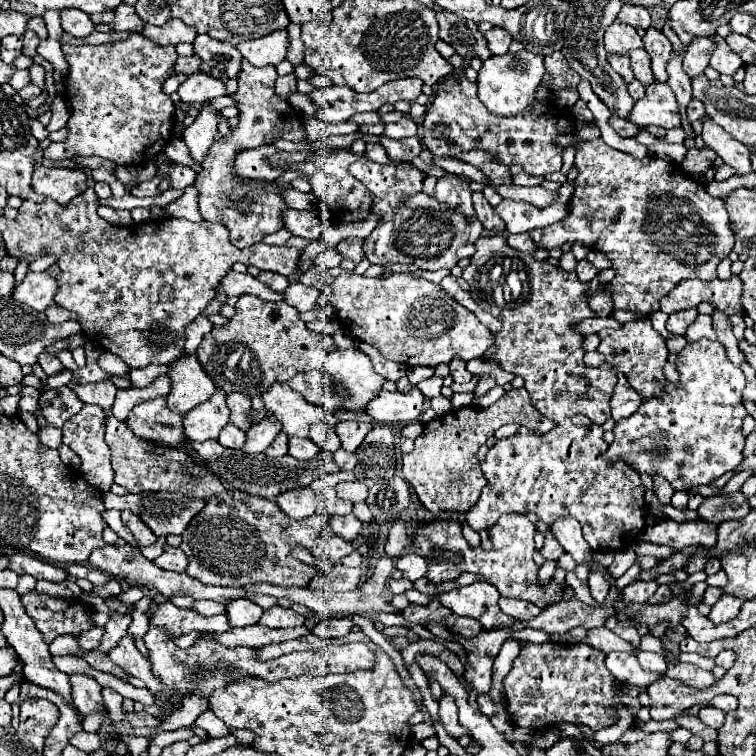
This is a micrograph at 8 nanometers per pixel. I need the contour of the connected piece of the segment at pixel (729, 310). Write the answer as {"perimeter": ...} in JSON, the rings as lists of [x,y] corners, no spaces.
{"perimeter":[[[732,275],[726,281],[684,279],[684,283],[678,283],[664,299],[660,299],[660,309],[664,313],[674,313],[688,307],[696,307],[700,301],[708,301],[726,315],[734,315],[734,313],[744,315],[740,297],[742,297],[742,279],[738,275]]]}

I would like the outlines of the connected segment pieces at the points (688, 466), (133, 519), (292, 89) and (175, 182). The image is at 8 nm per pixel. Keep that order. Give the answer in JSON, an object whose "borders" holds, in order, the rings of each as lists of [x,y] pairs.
{"borders":[[[[700,339],[700,343],[688,343],[678,353],[676,369],[680,371],[678,385],[666,385],[664,397],[652,397],[644,401],[634,415],[616,423],[616,427],[612,429],[614,441],[604,451],[604,457],[622,459],[634,471],[648,473],[650,477],[662,475],[676,491],[686,491],[694,485],[708,485],[712,479],[738,467],[742,461],[742,449],[746,443],[746,437],[742,433],[742,419],[746,415],[742,403],[744,373],[728,359],[724,345],[710,339]]],[[[122,511],[122,523],[130,529],[130,533],[134,535],[138,547],[144,547],[144,545],[154,545],[156,543],[156,535],[152,535],[150,527],[144,525],[132,511]]],[[[294,73],[276,79],[276,93],[278,93],[284,101],[288,101],[290,93],[296,93],[296,91],[298,91],[298,89],[296,89],[296,75],[294,75]]],[[[176,163],[174,167],[170,167],[168,175],[170,175],[170,179],[172,179],[172,187],[174,187],[174,189],[186,189],[186,187],[192,185],[194,179],[196,179],[196,173],[194,173],[190,167],[182,165],[182,163]]]]}

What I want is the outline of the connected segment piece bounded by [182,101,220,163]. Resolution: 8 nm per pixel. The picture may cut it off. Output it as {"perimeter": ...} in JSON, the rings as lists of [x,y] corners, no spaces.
{"perimeter":[[[202,103],[200,107],[200,115],[196,117],[196,121],[184,129],[184,143],[190,149],[190,155],[194,157],[196,163],[202,163],[202,159],[206,157],[214,135],[218,133],[218,115],[220,111],[216,111],[212,107],[212,103]]]}

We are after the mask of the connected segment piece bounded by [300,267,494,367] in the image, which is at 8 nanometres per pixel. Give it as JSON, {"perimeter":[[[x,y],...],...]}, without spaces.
{"perimeter":[[[312,267],[302,273],[304,285],[314,285],[320,291],[320,301],[334,305],[338,319],[356,339],[376,347],[386,359],[406,367],[450,363],[454,355],[470,361],[482,357],[494,343],[492,331],[478,321],[466,307],[458,305],[440,285],[426,279],[414,279],[410,273],[394,273],[388,279],[370,279],[342,267],[322,269]]]}

